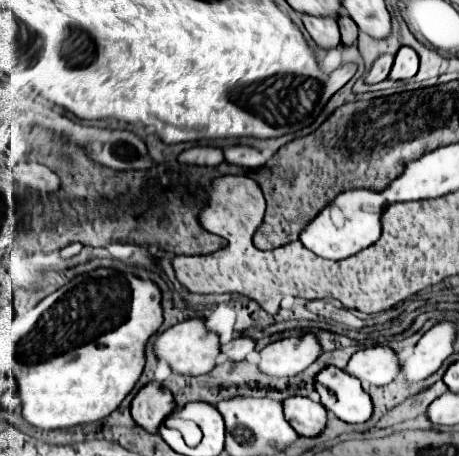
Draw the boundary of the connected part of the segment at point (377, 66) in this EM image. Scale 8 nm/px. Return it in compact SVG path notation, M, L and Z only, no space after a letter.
M390 53L380 55L380 57L374 61L372 69L368 71L368 75L366 75L366 83L378 83L378 81L386 79L388 73L390 73L392 61L394 61L394 55L390 55Z

